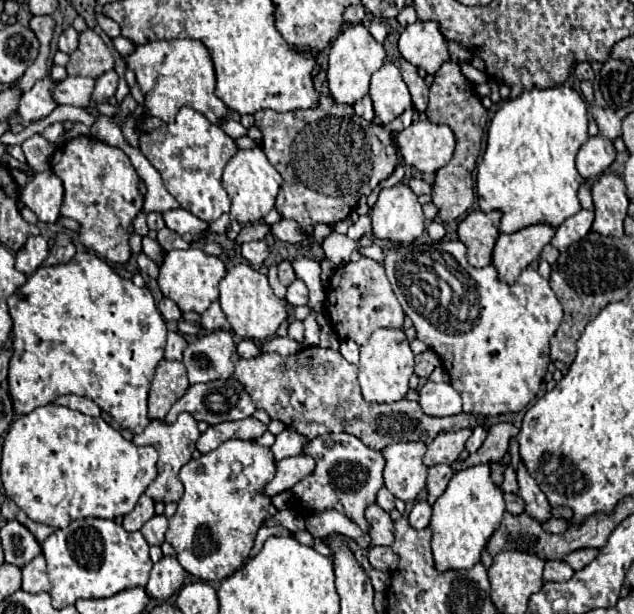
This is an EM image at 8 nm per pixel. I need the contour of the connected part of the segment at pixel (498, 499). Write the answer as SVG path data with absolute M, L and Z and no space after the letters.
M476 465L454 473L446 491L432 505L430 529L432 529L432 555L434 567L442 571L470 569L480 561L480 553L488 543L488 537L500 525L500 517L506 511L504 491L490 479L488 465Z

